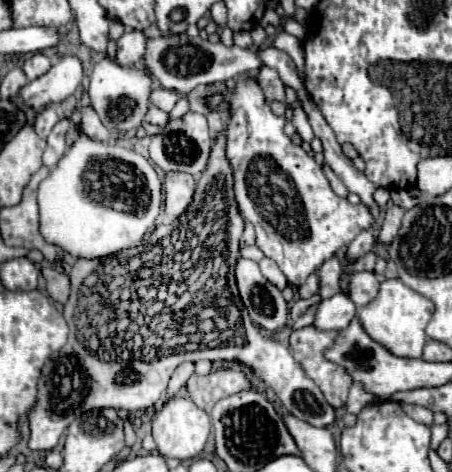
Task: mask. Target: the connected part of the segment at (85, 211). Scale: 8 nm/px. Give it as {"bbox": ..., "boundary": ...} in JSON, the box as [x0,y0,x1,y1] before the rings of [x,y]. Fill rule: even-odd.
{"bbox":[38,135,164,259],"boundary":[[[82,135],[66,151],[62,161],[50,171],[50,175],[40,183],[38,189],[42,237],[66,249],[66,253],[84,259],[100,259],[122,249],[140,245],[144,235],[154,231],[162,205],[164,205],[162,181],[146,157],[116,143],[90,141],[86,135]]]}

